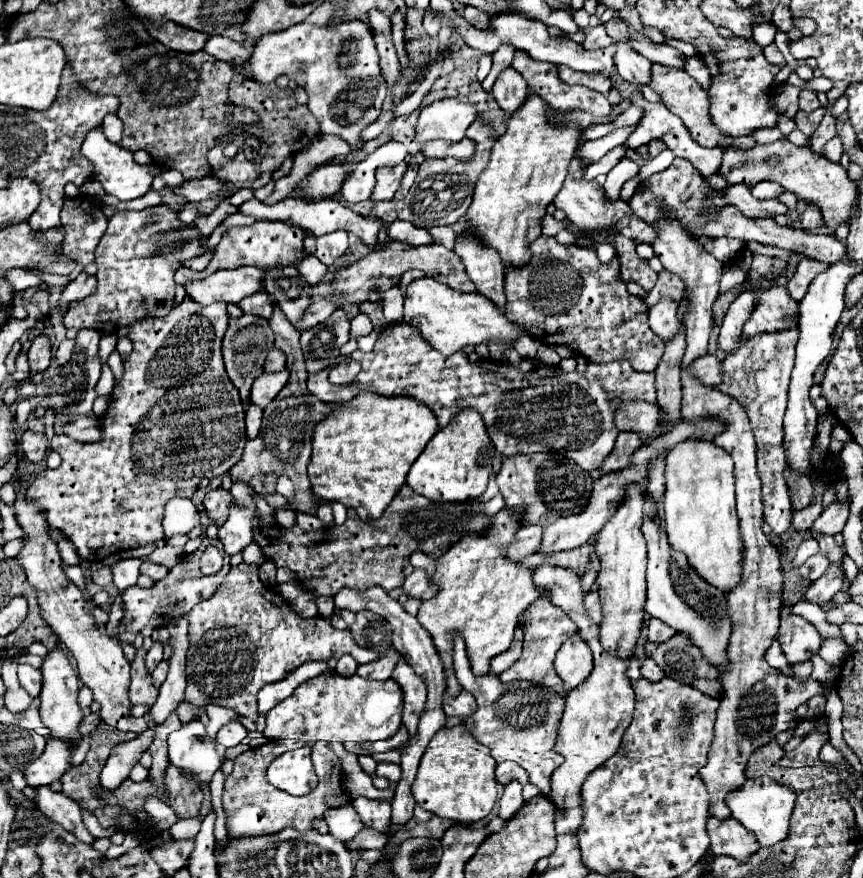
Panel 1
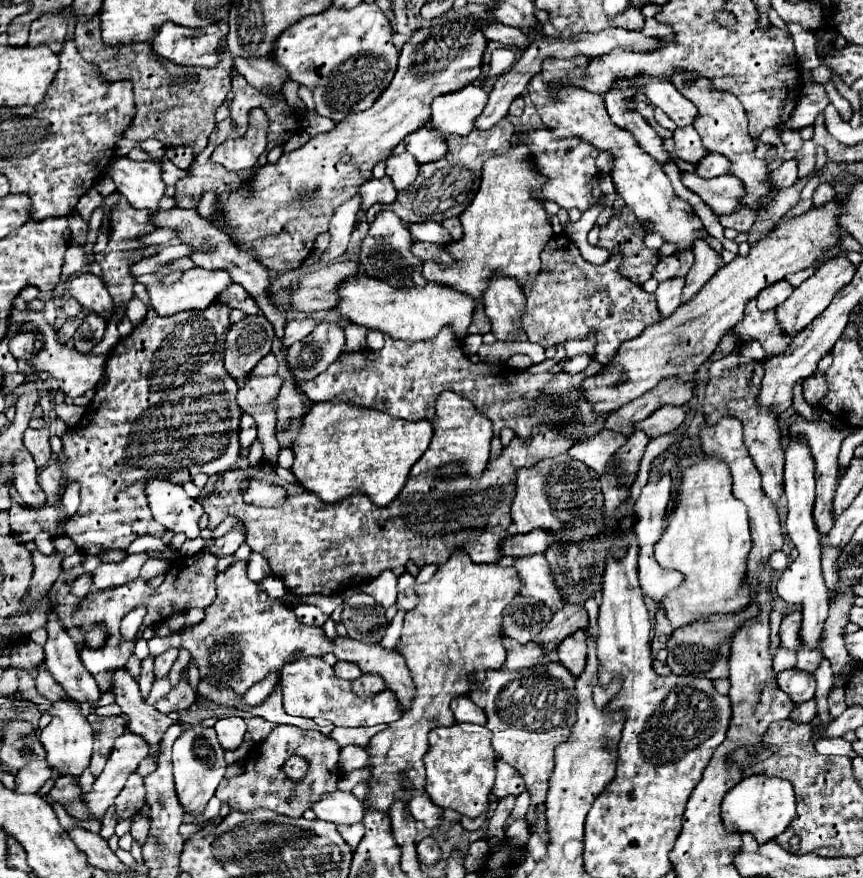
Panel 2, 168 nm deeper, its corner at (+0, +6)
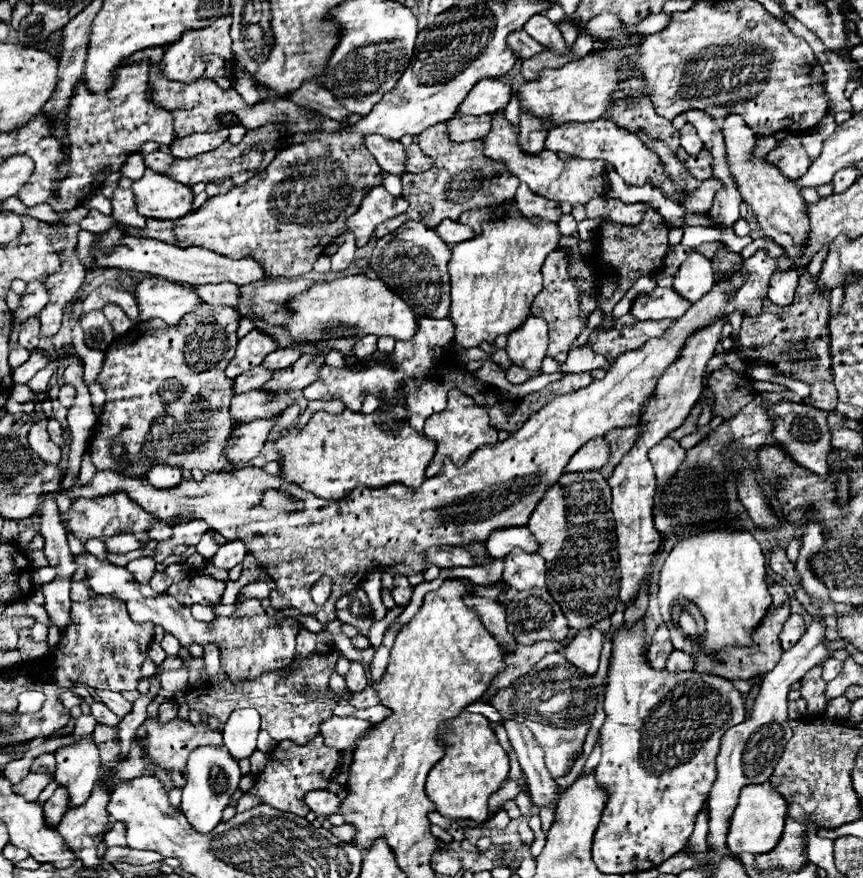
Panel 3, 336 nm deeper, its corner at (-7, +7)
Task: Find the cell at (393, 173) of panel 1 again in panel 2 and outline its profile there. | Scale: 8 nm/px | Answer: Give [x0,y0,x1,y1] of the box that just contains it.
[358,177,398,215]

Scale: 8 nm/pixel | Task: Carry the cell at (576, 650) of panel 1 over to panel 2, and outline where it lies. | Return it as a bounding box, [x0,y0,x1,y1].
[558,631,586,677]

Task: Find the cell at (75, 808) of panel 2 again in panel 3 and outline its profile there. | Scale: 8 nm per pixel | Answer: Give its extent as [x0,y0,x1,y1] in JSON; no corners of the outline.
[43,786,69,826]

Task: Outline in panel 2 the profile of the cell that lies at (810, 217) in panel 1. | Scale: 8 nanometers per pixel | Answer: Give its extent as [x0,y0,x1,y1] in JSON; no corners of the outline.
[812,183,836,207]

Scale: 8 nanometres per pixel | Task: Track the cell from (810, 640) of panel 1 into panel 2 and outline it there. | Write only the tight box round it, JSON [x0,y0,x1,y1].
[780,611,802,649]

